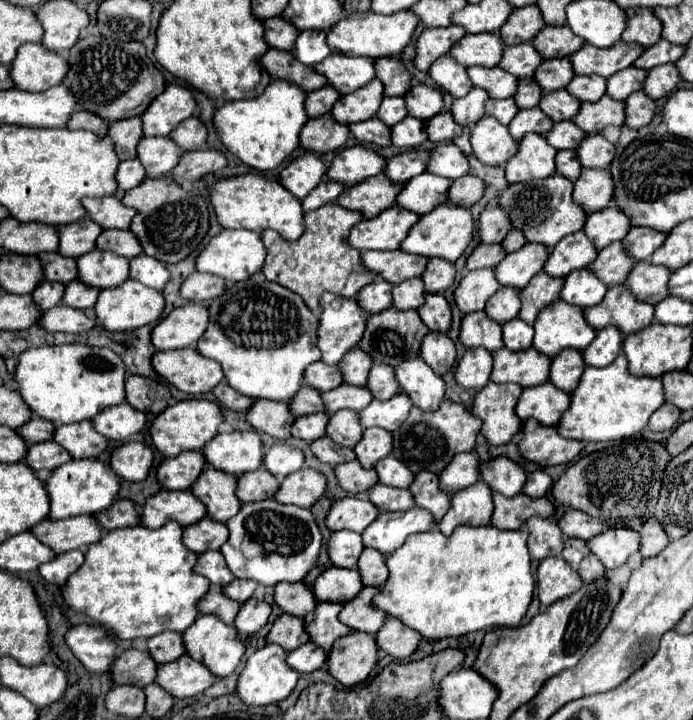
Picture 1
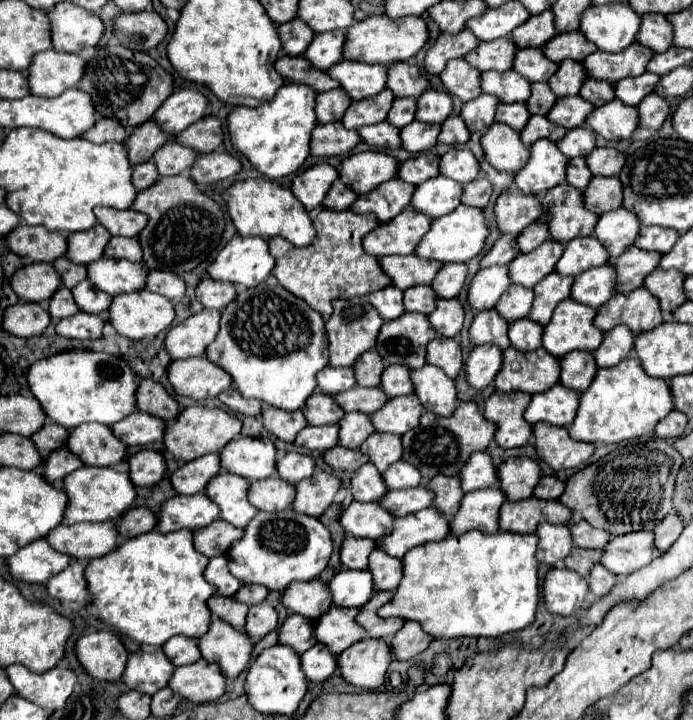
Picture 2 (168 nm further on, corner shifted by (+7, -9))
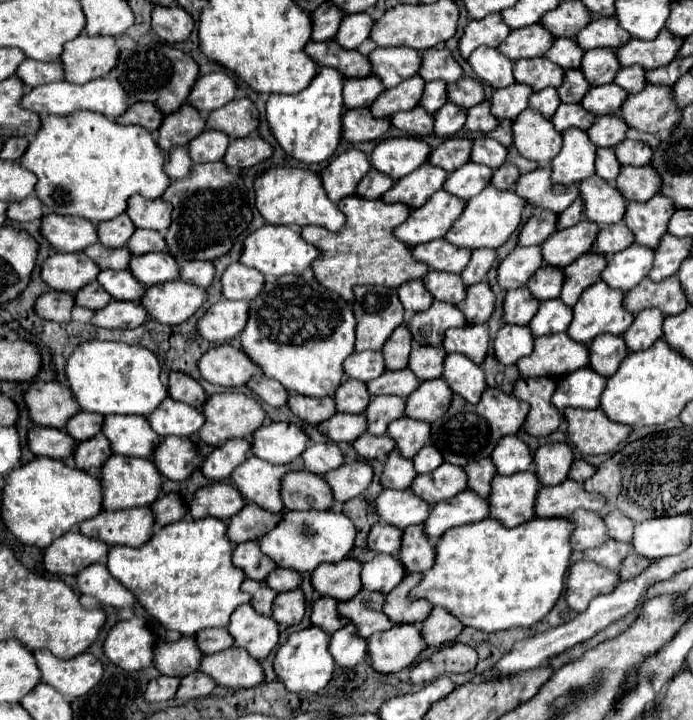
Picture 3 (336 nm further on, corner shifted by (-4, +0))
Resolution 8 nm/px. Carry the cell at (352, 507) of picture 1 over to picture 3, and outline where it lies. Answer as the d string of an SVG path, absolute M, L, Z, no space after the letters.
M384 489L376 499L378 517L384 523L394 525L398 529L424 523L424 517L428 517L428 509L430 505L416 497L410 489L404 491Z

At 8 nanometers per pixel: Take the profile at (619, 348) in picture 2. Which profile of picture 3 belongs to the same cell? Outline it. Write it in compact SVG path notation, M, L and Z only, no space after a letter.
M644 309L638 315L634 315L632 325L622 335L628 351L648 349L656 339L660 339L662 321L664 321L664 315L658 309Z

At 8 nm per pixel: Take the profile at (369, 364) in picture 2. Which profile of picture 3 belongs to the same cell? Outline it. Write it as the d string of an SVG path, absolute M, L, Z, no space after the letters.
M400 325L390 335L390 339L384 343L382 355L384 355L384 365L386 365L388 371L404 369L408 365L410 341L412 341L412 337L408 337L408 329L404 329L404 325Z

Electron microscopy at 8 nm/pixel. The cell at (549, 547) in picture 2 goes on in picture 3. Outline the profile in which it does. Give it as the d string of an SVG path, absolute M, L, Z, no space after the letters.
M576 509L570 515L570 521L574 523L572 551L586 551L590 547L602 545L608 539L602 517L598 513L594 513L594 511Z

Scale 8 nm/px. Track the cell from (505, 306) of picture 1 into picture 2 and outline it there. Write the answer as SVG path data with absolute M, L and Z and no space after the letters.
M511 284L509 290L501 296L501 300L497 302L497 310L499 314L513 322L513 320L519 320L519 318L525 318L533 306L533 298L535 298L535 292L533 288L523 288L523 286L517 286L517 284Z

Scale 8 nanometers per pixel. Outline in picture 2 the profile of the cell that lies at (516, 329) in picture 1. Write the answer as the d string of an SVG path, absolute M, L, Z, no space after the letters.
M519 318L509 326L511 344L517 350L537 350L541 346L543 326L531 318Z

